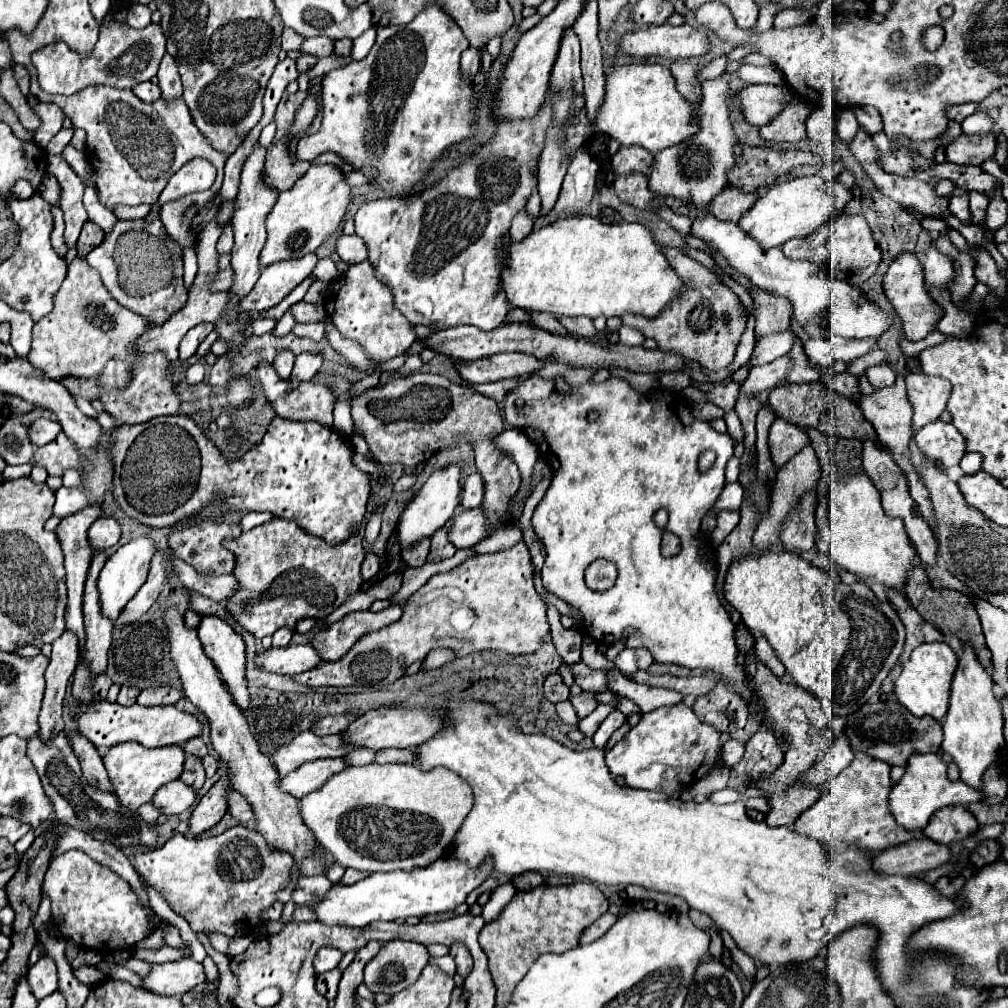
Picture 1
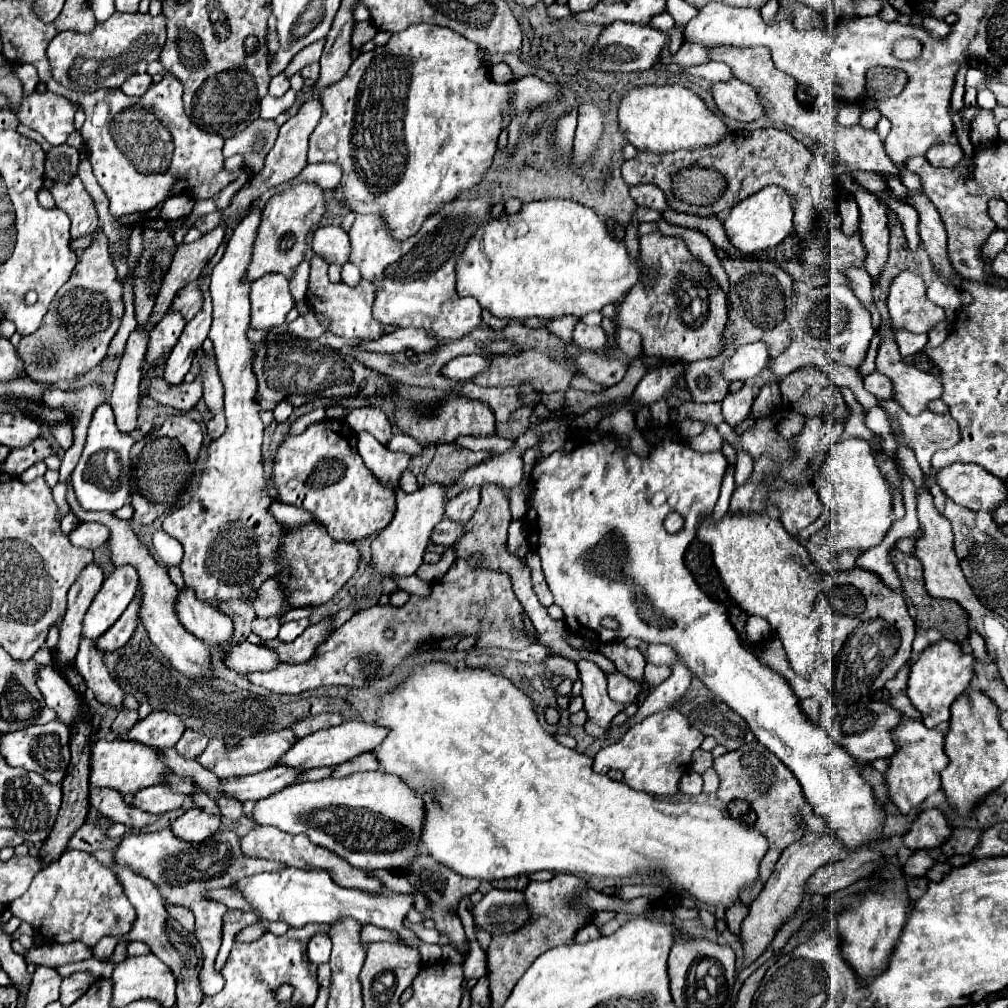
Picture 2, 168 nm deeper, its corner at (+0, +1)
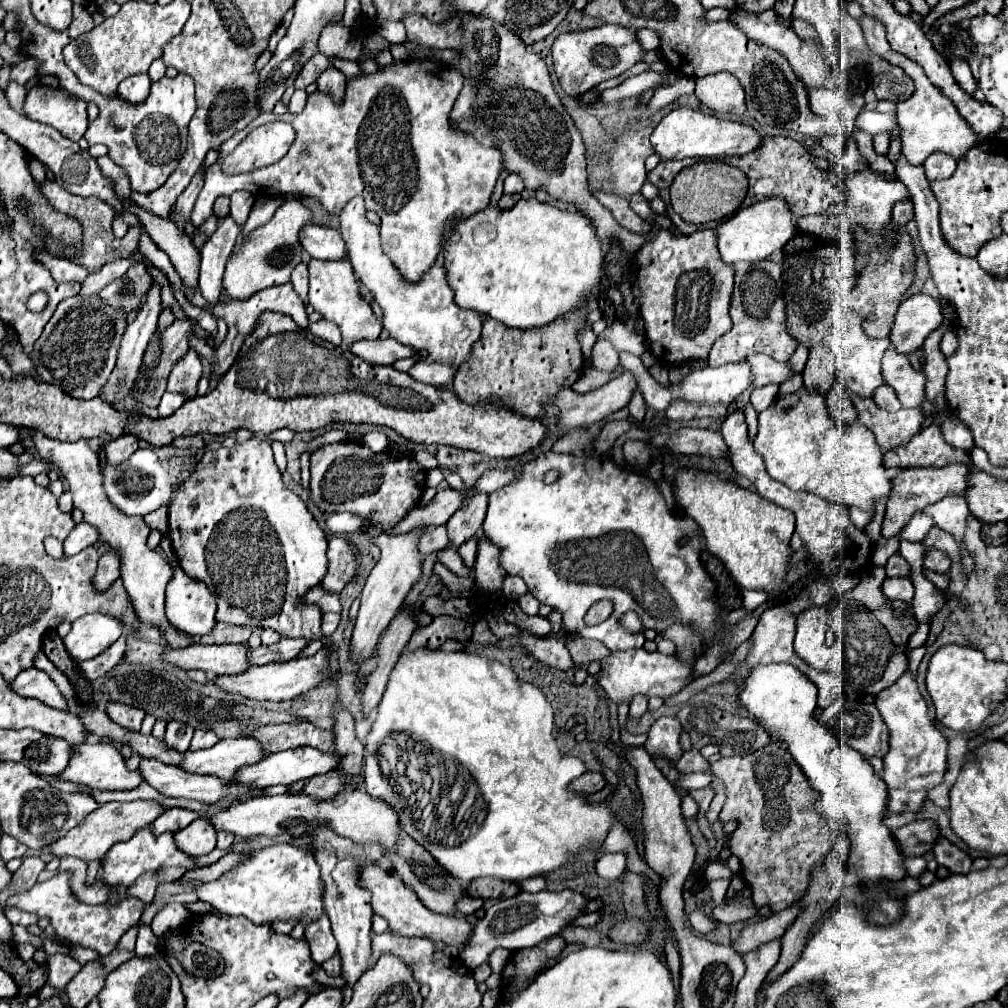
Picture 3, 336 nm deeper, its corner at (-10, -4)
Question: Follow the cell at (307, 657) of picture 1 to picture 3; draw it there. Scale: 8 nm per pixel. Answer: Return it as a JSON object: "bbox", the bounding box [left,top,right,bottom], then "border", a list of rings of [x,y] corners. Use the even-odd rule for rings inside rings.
{"bbox":[162,644,252,676],"border":[[[192,644],[188,648],[166,650],[162,658],[184,670],[196,668],[220,676],[220,674],[246,672],[252,666],[248,650],[250,650],[248,644],[224,644],[224,646]]]}

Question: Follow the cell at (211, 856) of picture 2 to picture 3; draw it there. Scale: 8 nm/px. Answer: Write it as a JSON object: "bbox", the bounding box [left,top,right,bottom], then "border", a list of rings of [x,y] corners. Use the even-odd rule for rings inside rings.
{"bbox":[102,828,200,888],"border":[[[142,828],[140,832],[136,832],[136,836],[132,836],[132,840],[114,844],[108,850],[108,854],[104,856],[102,866],[104,866],[102,882],[112,884],[112,886],[124,886],[124,888],[130,888],[142,874],[158,872],[158,870],[162,870],[166,866],[180,866],[180,868],[186,868],[186,870],[198,870],[200,868],[196,864],[194,856],[188,856],[182,850],[178,850],[172,832],[164,832],[160,836],[154,836],[150,832],[150,828]]]}

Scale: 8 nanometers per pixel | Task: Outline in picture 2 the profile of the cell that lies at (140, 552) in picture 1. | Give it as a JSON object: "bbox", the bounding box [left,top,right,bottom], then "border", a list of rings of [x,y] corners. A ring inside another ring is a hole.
{"bbox":[82,567,138,639],"border":[[[116,567],[110,577],[106,577],[102,589],[94,597],[82,621],[82,639],[98,639],[108,631],[110,625],[118,621],[124,609],[136,595],[138,573],[134,567]]]}

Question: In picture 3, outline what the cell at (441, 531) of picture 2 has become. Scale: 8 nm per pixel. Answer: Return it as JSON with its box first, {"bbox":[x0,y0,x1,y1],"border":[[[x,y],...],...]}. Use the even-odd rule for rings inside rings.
{"bbox":[420,526,450,556],"border":[[[436,526],[432,532],[426,530],[424,536],[420,538],[420,552],[422,552],[422,556],[440,552],[446,546],[450,546],[450,538],[448,538],[448,532],[446,532],[446,526]]]}

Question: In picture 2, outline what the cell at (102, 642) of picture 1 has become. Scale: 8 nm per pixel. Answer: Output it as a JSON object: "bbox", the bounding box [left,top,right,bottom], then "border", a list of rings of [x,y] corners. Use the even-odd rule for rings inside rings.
{"bbox":[74,639,124,711],"border":[[[90,639],[80,641],[80,649],[74,659],[74,665],[78,673],[84,677],[86,687],[94,693],[96,701],[114,707],[116,711],[122,711],[124,691],[108,675],[108,669],[104,665],[104,655],[94,649],[94,641]]]}

